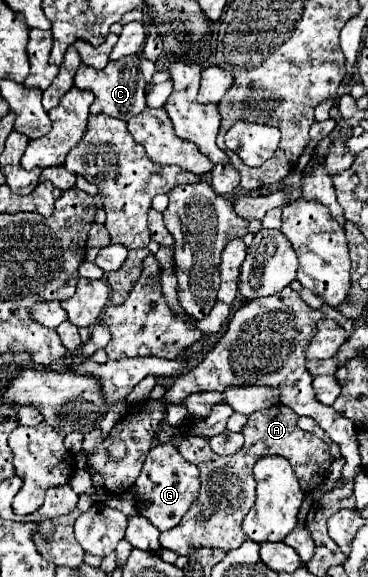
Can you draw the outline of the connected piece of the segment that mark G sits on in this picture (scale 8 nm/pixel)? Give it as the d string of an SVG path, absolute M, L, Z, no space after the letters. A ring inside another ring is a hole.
M157 444L149 450L143 470L135 482L135 504L141 516L145 516L161 532L175 528L199 492L199 470L195 464L183 460L173 444Z

